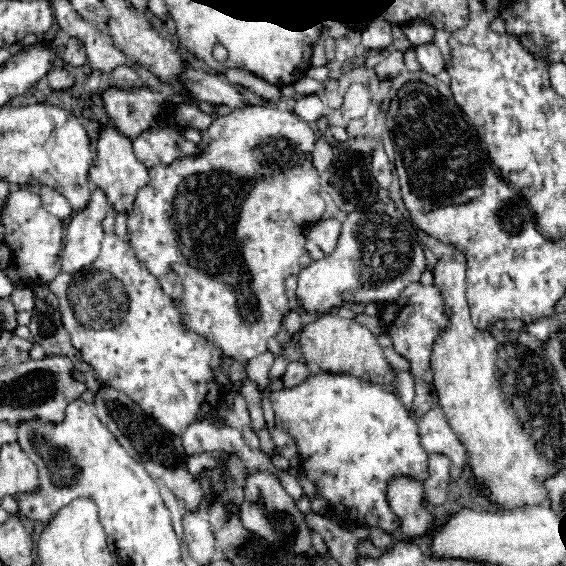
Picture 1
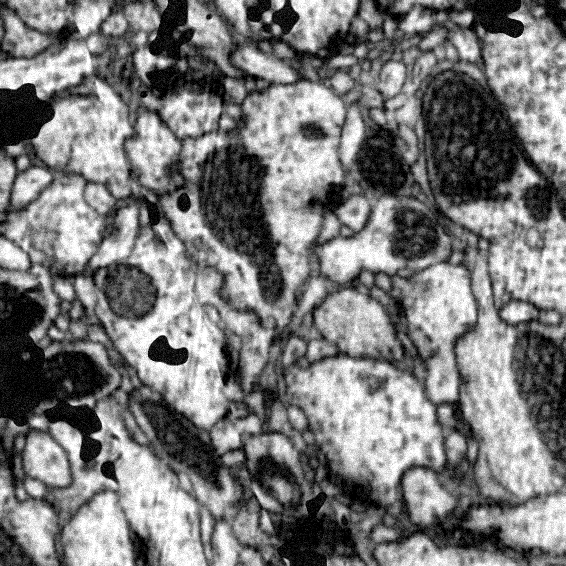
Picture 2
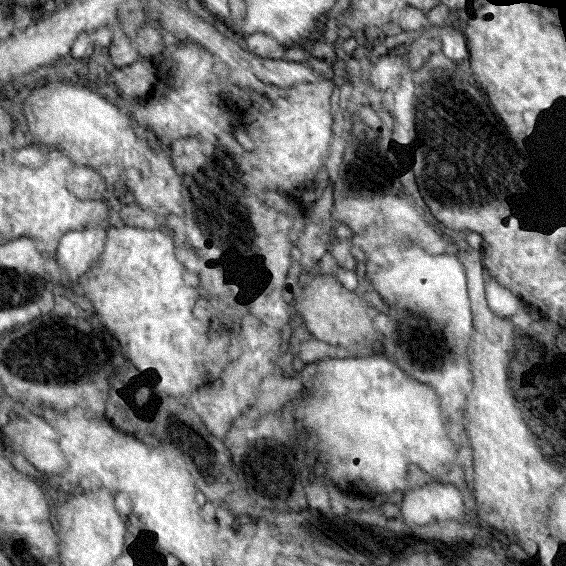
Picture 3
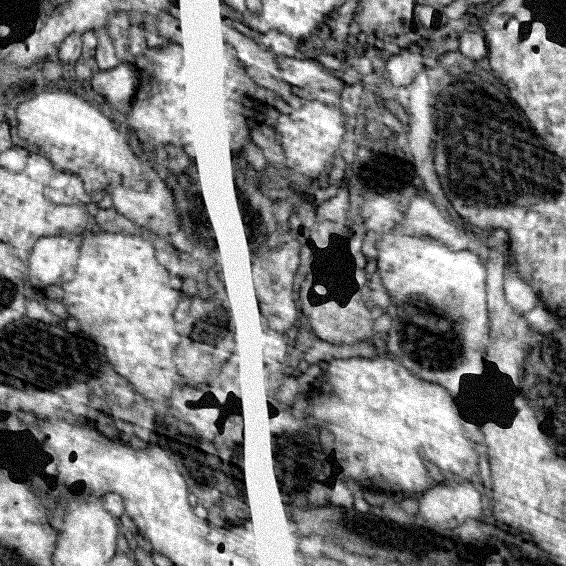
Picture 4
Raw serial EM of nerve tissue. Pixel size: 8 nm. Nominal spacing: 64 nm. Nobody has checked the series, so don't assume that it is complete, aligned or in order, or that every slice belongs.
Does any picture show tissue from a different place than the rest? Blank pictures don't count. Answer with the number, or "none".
none

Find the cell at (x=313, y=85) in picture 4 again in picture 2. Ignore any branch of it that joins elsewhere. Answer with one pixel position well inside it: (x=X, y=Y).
(x=248, y=58)

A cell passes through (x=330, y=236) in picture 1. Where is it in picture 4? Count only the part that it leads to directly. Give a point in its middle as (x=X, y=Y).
(x=381, y=215)

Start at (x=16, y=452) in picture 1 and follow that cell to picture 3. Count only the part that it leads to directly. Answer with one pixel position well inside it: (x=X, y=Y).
(x=38, y=442)

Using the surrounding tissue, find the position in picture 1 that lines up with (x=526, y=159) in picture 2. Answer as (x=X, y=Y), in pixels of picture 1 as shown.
(x=497, y=172)

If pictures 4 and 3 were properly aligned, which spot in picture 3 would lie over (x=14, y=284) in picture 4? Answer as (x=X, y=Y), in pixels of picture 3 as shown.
(x=42, y=279)

